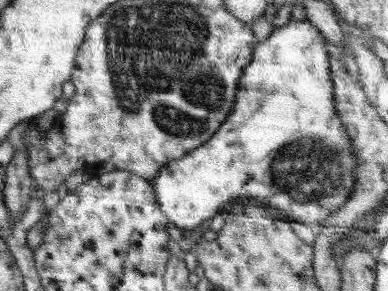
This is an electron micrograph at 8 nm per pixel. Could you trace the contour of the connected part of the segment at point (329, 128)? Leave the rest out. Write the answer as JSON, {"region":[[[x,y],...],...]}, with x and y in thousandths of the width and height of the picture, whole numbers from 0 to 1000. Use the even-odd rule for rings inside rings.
{"region":[[[747,69],[660,151],[649,220],[639,220],[639,247],[619,261],[619,344],[608,344],[598,399],[577,412],[531,495],[412,577],[387,632],[412,722],[464,790],[495,790],[531,749],[552,749],[567,708],[603,680],[634,680],[649,708],[732,722],[742,756],[820,784],[814,770],[881,715],[912,619],[918,564],[907,550],[907,509],[897,509],[897,460],[887,454],[861,371],[861,289],[851,282],[835,151],[799,76]]]}

